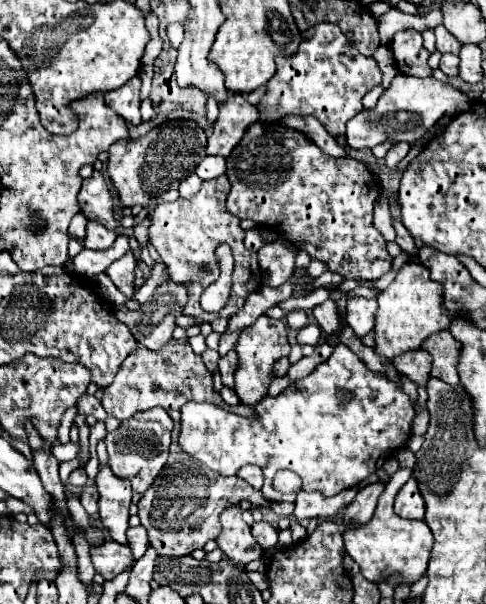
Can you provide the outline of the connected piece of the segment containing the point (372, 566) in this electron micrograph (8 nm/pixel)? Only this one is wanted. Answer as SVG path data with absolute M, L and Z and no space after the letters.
M400 467L390 477L386 491L380 495L374 517L366 525L352 525L344 531L346 553L360 565L360 573L372 583L380 583L392 573L400 573L402 583L414 583L424 575L428 567L428 555L434 539L430 527L426 527L424 521L402 519L394 513L396 491L399 491L410 477L412 477L412 471Z

